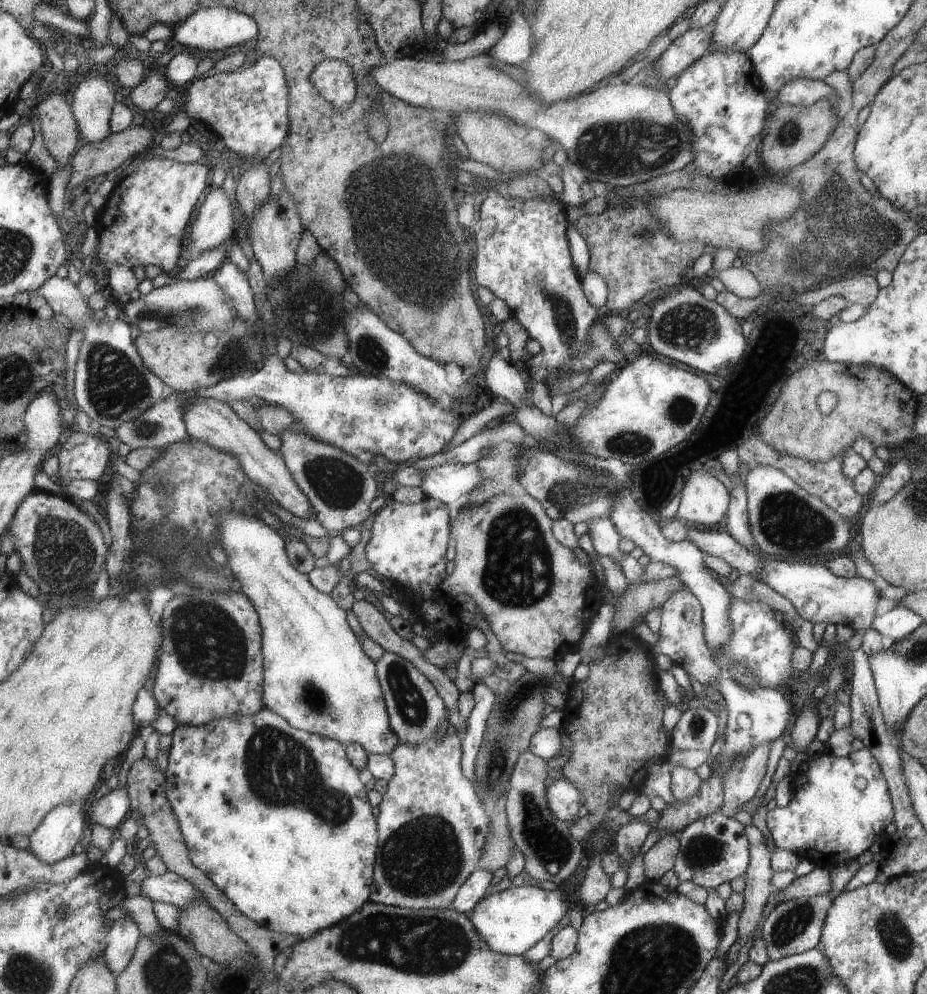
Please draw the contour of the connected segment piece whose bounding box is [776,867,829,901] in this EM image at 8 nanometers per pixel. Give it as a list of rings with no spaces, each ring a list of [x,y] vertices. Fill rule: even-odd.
[[[815,867],[809,873],[795,877],[784,889],[778,890],[777,895],[785,901],[799,897],[815,896],[829,891],[829,874],[823,867]]]

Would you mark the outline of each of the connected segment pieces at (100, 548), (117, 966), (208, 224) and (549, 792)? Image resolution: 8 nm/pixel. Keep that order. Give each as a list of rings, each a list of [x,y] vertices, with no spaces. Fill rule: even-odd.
[[[33,487],[32,491],[20,502],[19,508],[8,526],[8,532],[16,542],[15,550],[22,556],[23,570],[39,586],[35,597],[57,617],[63,608],[73,605],[85,605],[92,598],[92,588],[99,580],[101,570],[105,568],[109,545],[103,540],[103,532],[89,514],[81,511],[71,498]]]
[[[127,916],[113,922],[102,958],[116,977],[123,974],[129,966],[140,937],[141,934],[133,918]]]
[[[216,187],[203,198],[195,220],[185,233],[184,245],[188,258],[199,256],[204,250],[220,245],[234,235],[231,204],[223,187]]]
[[[554,777],[554,781],[546,788],[546,799],[550,811],[567,826],[579,817],[582,796],[567,779]]]

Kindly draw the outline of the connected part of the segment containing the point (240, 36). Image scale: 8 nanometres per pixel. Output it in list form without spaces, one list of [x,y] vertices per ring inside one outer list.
[[[217,6],[196,10],[195,13],[188,16],[185,22],[171,28],[171,30],[174,40],[182,45],[184,50],[190,49],[192,51],[198,49],[217,50],[235,44],[243,44],[247,40],[257,38],[259,34],[256,21],[249,15]]]

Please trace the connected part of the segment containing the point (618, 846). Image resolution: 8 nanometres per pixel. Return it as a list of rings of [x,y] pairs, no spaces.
[[[630,820],[621,828],[615,830],[615,853],[617,853],[625,862],[631,862],[639,850],[641,844],[645,840],[647,834],[651,830],[651,826],[644,821]]]

